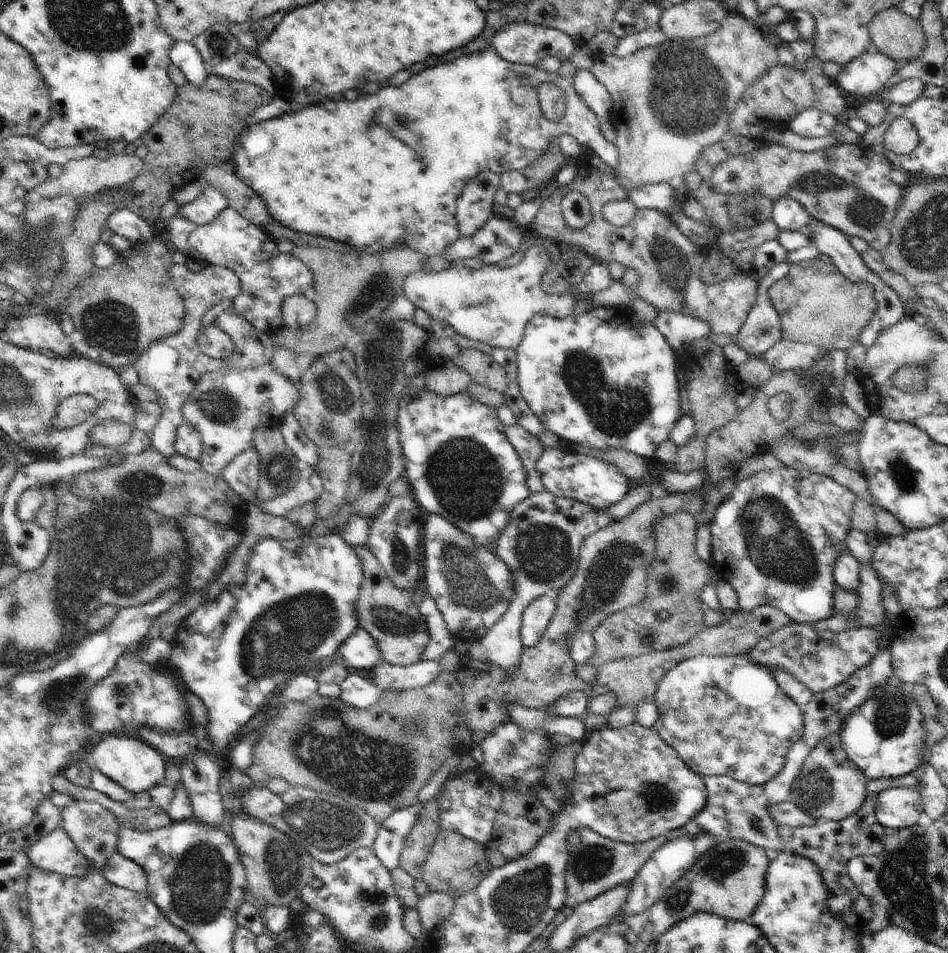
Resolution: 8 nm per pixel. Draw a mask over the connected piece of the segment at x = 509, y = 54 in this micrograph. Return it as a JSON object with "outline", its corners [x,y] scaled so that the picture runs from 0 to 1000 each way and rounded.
{"outline":[[[552,20],[539,23],[525,34],[519,41],[517,48],[524,52],[524,56],[536,65],[543,68],[570,69],[570,65],[576,59],[586,59],[591,65],[601,61],[605,57],[609,43],[586,30],[577,30],[568,26],[560,26],[553,23]]]}

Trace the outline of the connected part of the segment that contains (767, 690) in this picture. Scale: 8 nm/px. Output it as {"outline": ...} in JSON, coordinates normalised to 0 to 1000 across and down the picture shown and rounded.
{"outline":[[[788,687],[784,688],[734,688],[722,695],[717,695],[713,701],[709,701],[694,718],[692,728],[689,733],[692,743],[694,743],[694,756],[689,764],[694,768],[694,772],[705,783],[709,783],[715,790],[715,793],[726,803],[730,810],[737,812],[739,815],[766,813],[782,822],[795,824],[805,824],[819,816],[827,806],[832,787],[834,787],[842,776],[848,772],[848,749],[842,743],[842,739],[827,728],[827,724],[821,720],[814,705],[805,698],[793,695]]]}

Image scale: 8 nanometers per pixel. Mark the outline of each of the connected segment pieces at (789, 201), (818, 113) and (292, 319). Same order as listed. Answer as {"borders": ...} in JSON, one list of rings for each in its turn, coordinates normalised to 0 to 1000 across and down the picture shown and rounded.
{"borders":[[[[834,207],[824,208],[815,214],[815,232],[822,241],[846,242],[859,231],[850,219]]],[[[850,114],[842,120],[830,134],[842,143],[860,146],[879,140],[884,126],[876,119],[863,114]]],[[[327,310],[305,311],[297,319],[299,343],[310,347],[320,346],[330,339],[333,329],[334,322]]]]}

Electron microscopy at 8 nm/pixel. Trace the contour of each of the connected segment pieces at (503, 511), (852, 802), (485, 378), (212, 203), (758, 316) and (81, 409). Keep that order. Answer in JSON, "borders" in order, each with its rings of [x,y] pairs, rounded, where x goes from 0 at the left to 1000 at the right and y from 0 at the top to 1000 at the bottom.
{"borders":[[[[449,408],[439,418],[424,413],[419,443],[426,499],[440,529],[492,558],[504,573],[520,574],[540,535],[560,519],[555,491],[532,455],[524,429],[500,420],[493,409],[470,418]]],[[[885,770],[871,772],[844,805],[831,839],[858,859],[889,861],[901,856],[914,839],[915,814],[895,795],[888,786]]],[[[487,366],[477,380],[496,392],[497,402],[515,405],[530,413],[536,407],[537,398],[534,388],[511,369]]],[[[220,193],[205,212],[191,215],[188,226],[208,236],[222,235],[238,217],[238,207]]],[[[823,275],[800,295],[800,314],[777,354],[777,361],[791,374],[799,375],[826,356],[819,323],[811,315],[814,300],[831,289],[833,276]]],[[[83,412],[66,420],[59,430],[53,449],[68,451],[89,444],[104,429],[104,424],[99,416]]]]}

